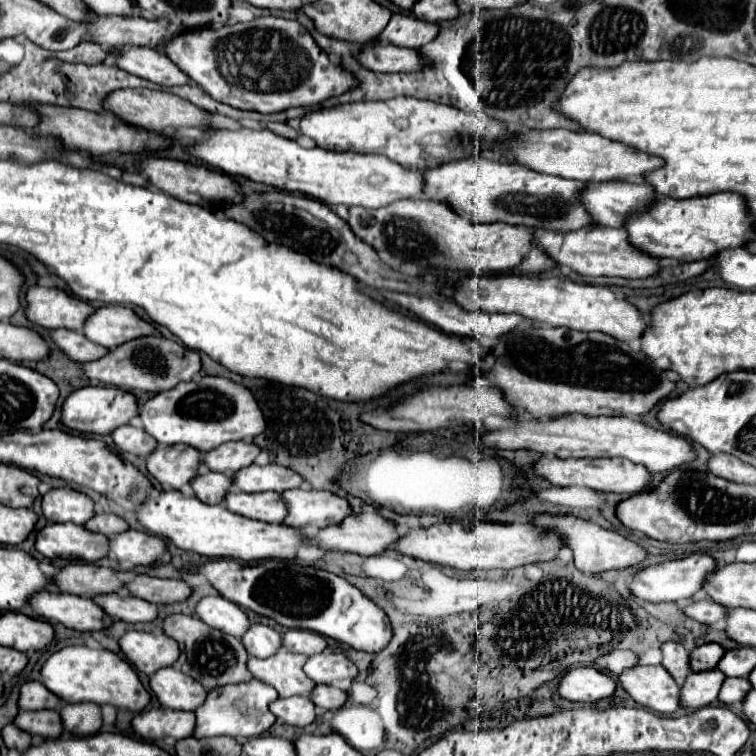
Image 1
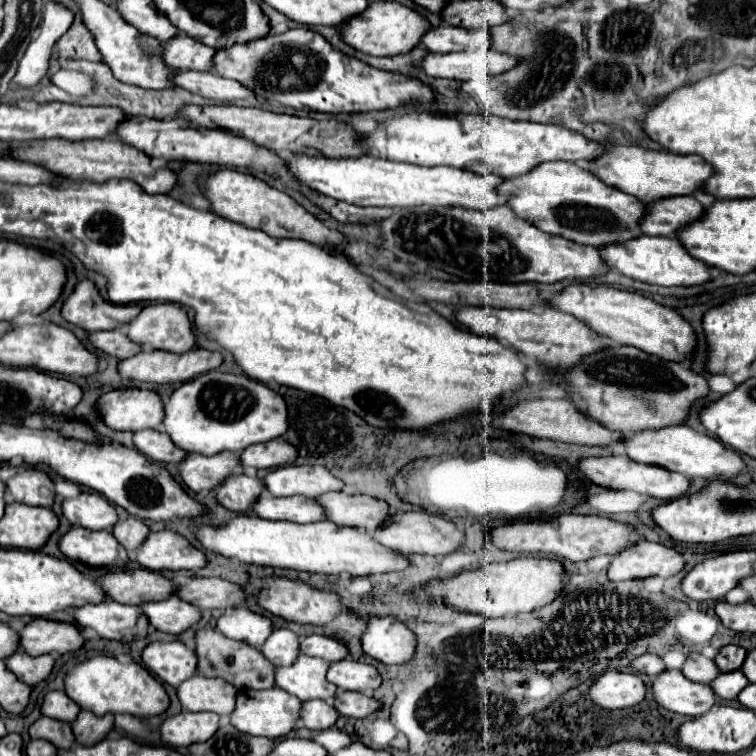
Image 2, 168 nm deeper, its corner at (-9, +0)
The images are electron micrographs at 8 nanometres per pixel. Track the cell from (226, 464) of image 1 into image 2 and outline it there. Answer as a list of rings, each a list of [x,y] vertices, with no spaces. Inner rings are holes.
[[[270,440],[264,444],[252,444],[250,448],[246,448],[240,458],[242,458],[242,466],[254,466],[258,470],[272,470],[272,468],[280,468],[286,464],[292,464],[298,456],[298,448],[292,446],[290,442],[284,440]]]

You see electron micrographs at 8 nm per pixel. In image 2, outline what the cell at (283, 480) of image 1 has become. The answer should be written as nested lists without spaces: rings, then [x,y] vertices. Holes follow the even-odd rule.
[[[282,466],[264,478],[266,490],[272,496],[304,494],[318,498],[326,492],[342,490],[342,480],[330,474],[324,466]]]

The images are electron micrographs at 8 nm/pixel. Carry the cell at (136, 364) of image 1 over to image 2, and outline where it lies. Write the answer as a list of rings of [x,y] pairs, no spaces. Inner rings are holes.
[[[196,348],[186,354],[174,354],[174,352],[166,352],[166,350],[142,350],[140,354],[136,354],[128,360],[122,360],[118,368],[124,378],[132,378],[132,380],[140,380],[140,382],[154,382],[154,384],[170,384],[170,382],[186,382],[186,380],[200,376],[202,372],[216,370],[222,364],[222,360],[224,358],[220,352],[210,352],[204,348]]]

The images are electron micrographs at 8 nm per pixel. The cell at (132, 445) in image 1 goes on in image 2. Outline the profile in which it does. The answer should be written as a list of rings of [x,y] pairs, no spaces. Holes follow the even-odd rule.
[[[158,430],[134,432],[134,444],[144,456],[164,464],[180,464],[188,456],[188,452],[172,444],[166,432],[158,432]]]

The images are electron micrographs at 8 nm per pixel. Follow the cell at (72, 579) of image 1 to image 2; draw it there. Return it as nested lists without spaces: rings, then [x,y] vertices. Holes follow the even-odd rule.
[[[122,568],[116,572],[110,572],[104,582],[104,592],[120,602],[120,604],[136,604],[142,602],[158,602],[166,600],[168,596],[176,594],[178,584],[174,584],[170,578],[162,576],[160,572],[152,572],[146,568]]]

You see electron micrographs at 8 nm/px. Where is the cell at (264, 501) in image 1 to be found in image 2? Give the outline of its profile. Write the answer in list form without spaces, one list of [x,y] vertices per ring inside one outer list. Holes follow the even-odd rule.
[[[262,494],[254,504],[254,514],[266,520],[290,520],[290,522],[320,522],[324,520],[324,508],[316,502],[316,498],[306,496],[288,496],[274,498],[270,494]]]

